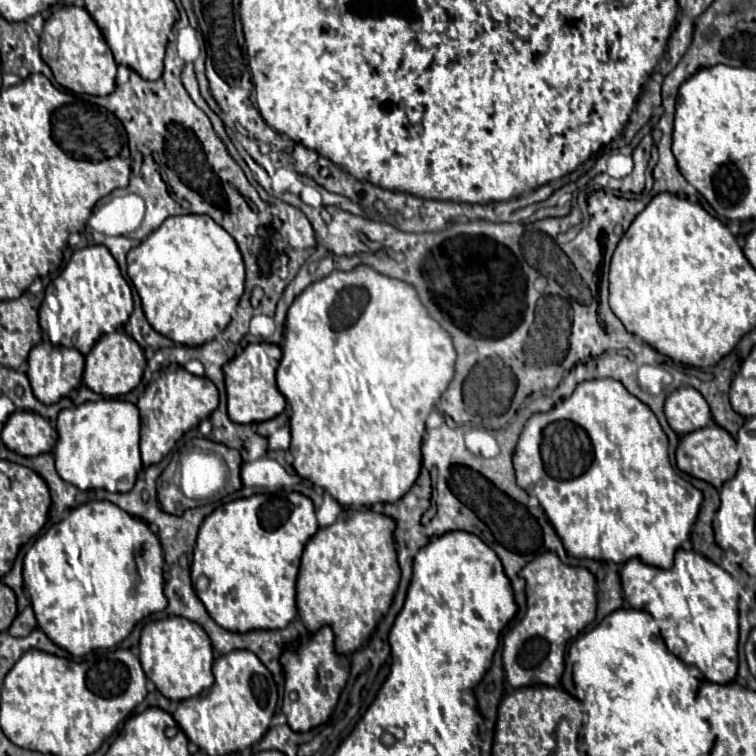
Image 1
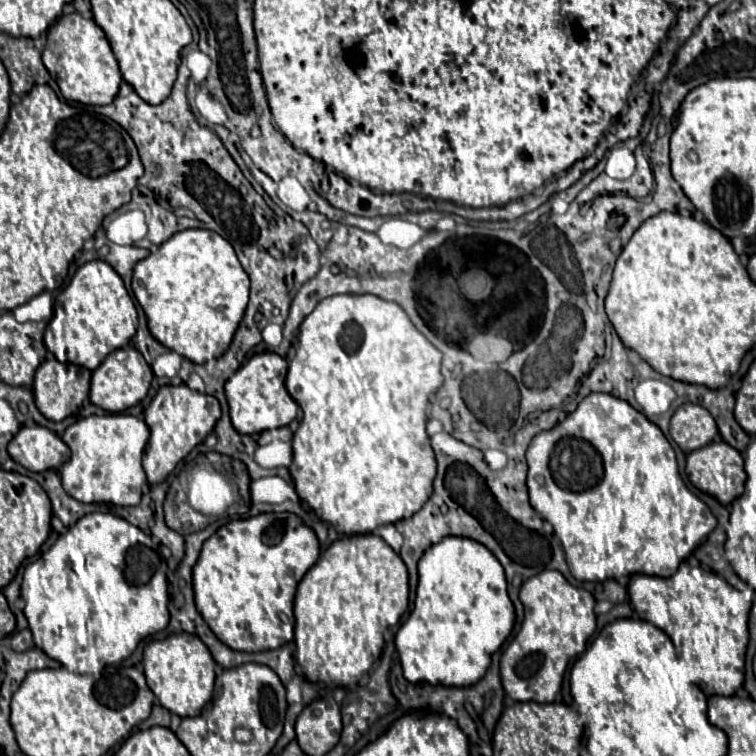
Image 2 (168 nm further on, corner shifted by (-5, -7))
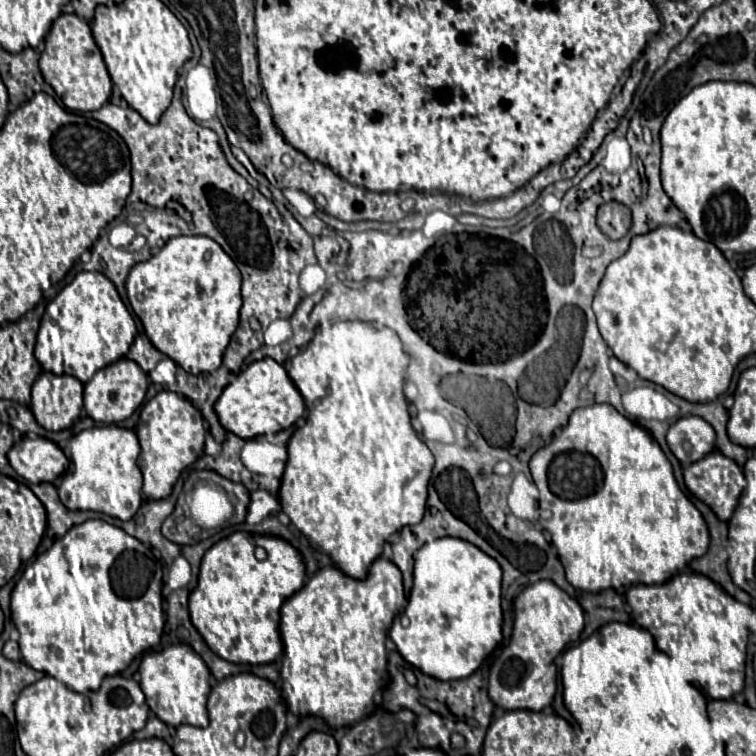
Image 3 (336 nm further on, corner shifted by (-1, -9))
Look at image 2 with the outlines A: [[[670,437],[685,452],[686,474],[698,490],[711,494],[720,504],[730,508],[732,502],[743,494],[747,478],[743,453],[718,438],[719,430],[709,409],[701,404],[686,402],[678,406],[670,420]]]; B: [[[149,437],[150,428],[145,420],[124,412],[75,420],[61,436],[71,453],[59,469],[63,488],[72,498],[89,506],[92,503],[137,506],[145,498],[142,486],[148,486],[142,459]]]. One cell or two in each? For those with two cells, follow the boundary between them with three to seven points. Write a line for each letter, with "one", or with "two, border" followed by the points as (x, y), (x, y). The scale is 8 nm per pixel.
A: two, border (717, 438), (693, 449), (687, 455)
B: one

